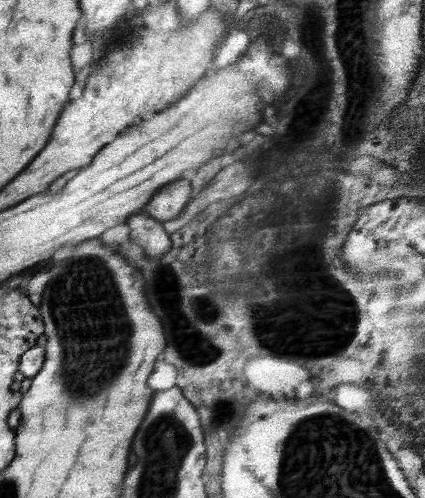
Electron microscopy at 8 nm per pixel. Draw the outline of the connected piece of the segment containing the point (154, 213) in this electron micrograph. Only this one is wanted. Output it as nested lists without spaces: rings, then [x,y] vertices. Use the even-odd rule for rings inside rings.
[[[178,179],[164,185],[150,199],[144,213],[160,222],[178,217],[192,196],[191,180]]]

